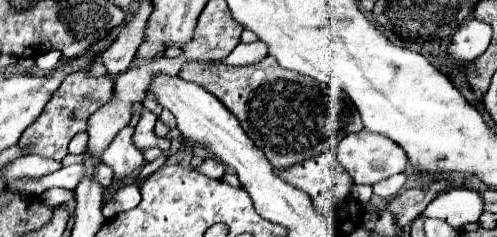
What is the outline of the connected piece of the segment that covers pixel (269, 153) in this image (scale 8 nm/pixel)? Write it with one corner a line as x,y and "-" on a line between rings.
272,56
248,66
190,60
182,66
178,76
200,84
220,98
274,168
288,168
308,156
316,156
338,146
346,134
362,130
358,110
348,96
336,96
332,102
324,84
318,84
318,80
310,76
284,70

